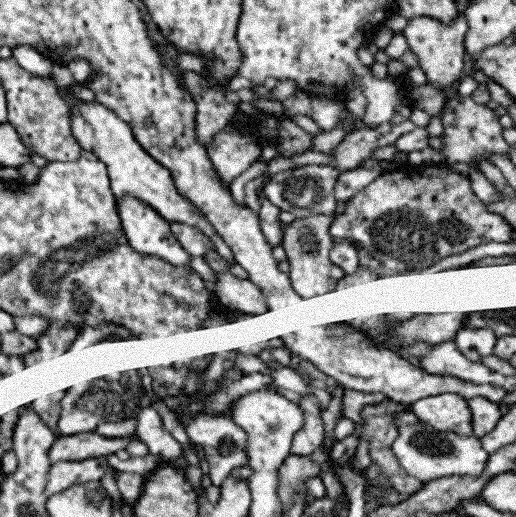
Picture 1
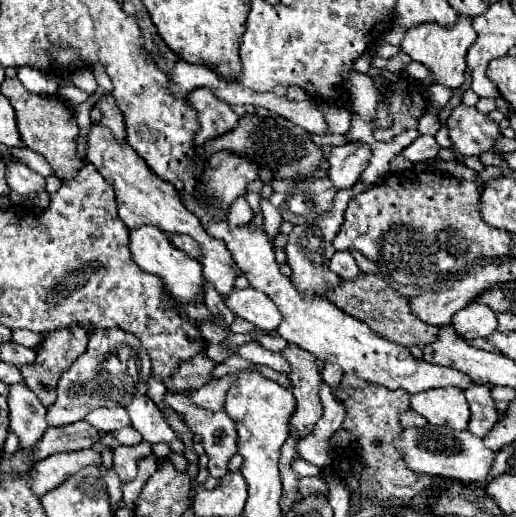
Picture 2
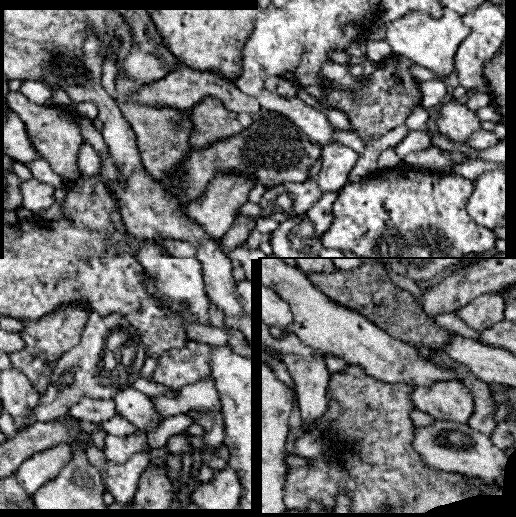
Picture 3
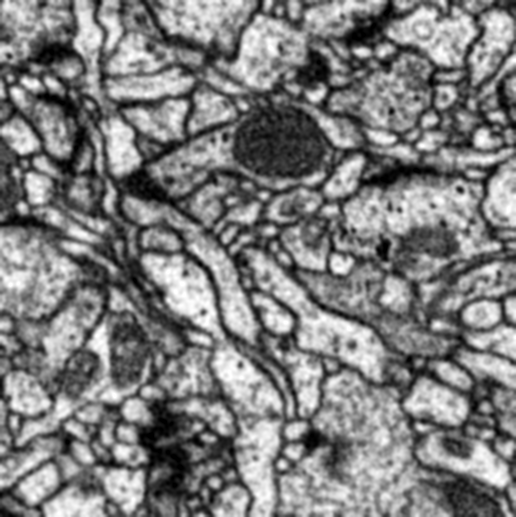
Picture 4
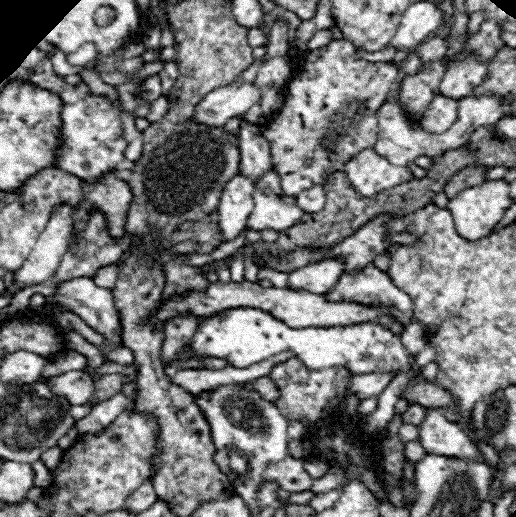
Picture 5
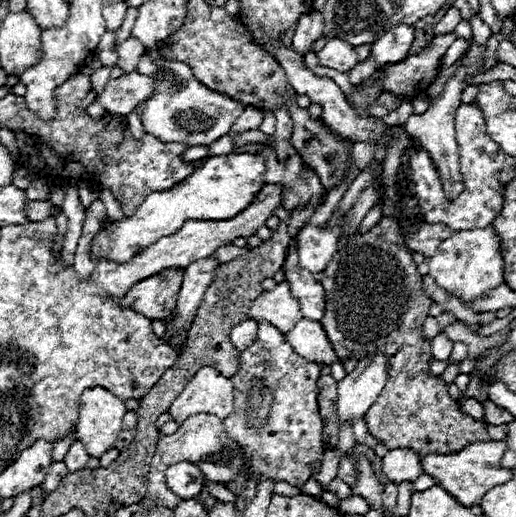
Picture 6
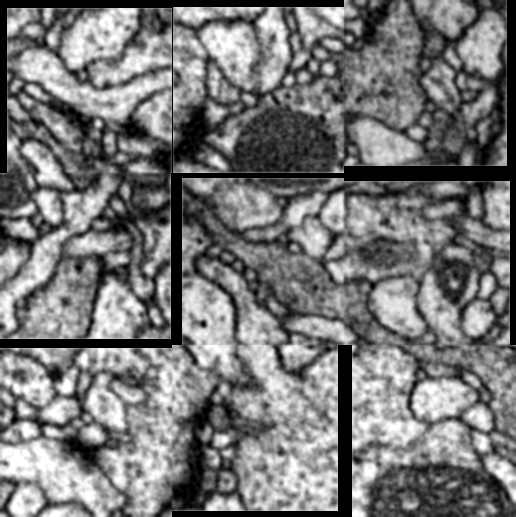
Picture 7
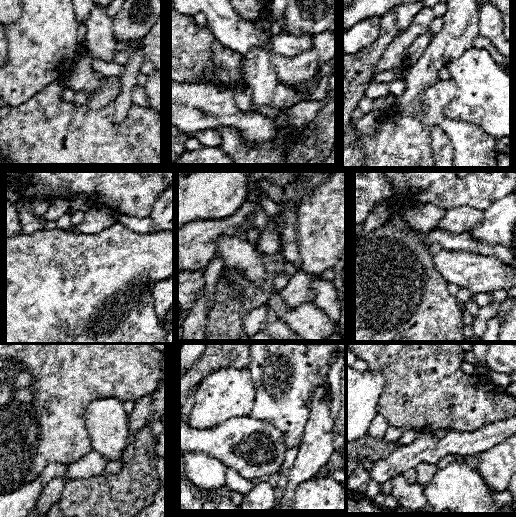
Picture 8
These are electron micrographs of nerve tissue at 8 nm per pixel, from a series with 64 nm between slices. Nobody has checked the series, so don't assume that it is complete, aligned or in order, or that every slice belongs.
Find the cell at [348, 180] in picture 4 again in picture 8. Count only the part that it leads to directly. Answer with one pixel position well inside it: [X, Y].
[308, 320]

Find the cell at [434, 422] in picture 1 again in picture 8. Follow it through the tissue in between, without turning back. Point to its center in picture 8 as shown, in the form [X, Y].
[106, 422]

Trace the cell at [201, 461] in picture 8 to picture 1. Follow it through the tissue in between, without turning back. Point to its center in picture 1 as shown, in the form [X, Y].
[476, 343]

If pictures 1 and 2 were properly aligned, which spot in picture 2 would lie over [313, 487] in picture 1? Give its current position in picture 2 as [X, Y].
[309, 474]

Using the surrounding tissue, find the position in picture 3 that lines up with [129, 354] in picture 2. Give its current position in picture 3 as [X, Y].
[122, 346]

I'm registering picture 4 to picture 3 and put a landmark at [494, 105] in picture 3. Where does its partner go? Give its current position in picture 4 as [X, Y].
[505, 107]

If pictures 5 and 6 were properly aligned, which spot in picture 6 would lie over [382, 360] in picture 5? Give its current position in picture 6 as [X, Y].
[99, 239]

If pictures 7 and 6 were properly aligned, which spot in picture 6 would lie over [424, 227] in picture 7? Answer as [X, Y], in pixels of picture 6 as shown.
[279, 434]

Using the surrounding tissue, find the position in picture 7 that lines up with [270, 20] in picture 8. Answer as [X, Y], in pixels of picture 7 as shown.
[28, 236]

